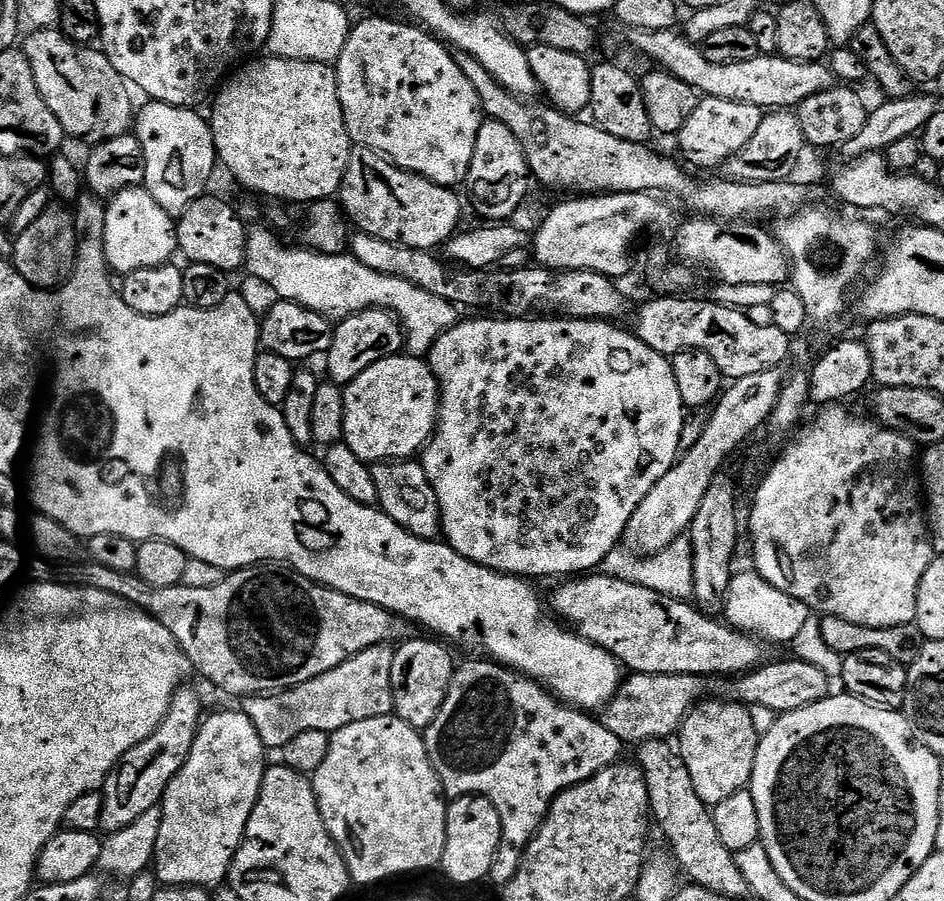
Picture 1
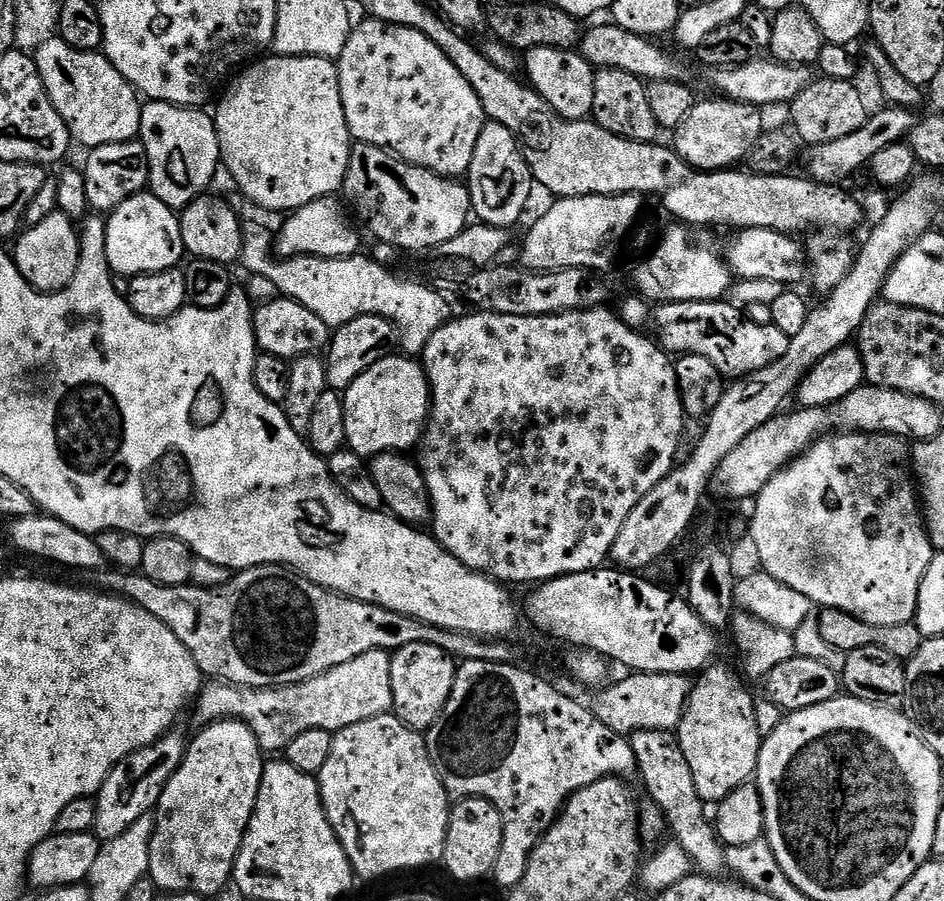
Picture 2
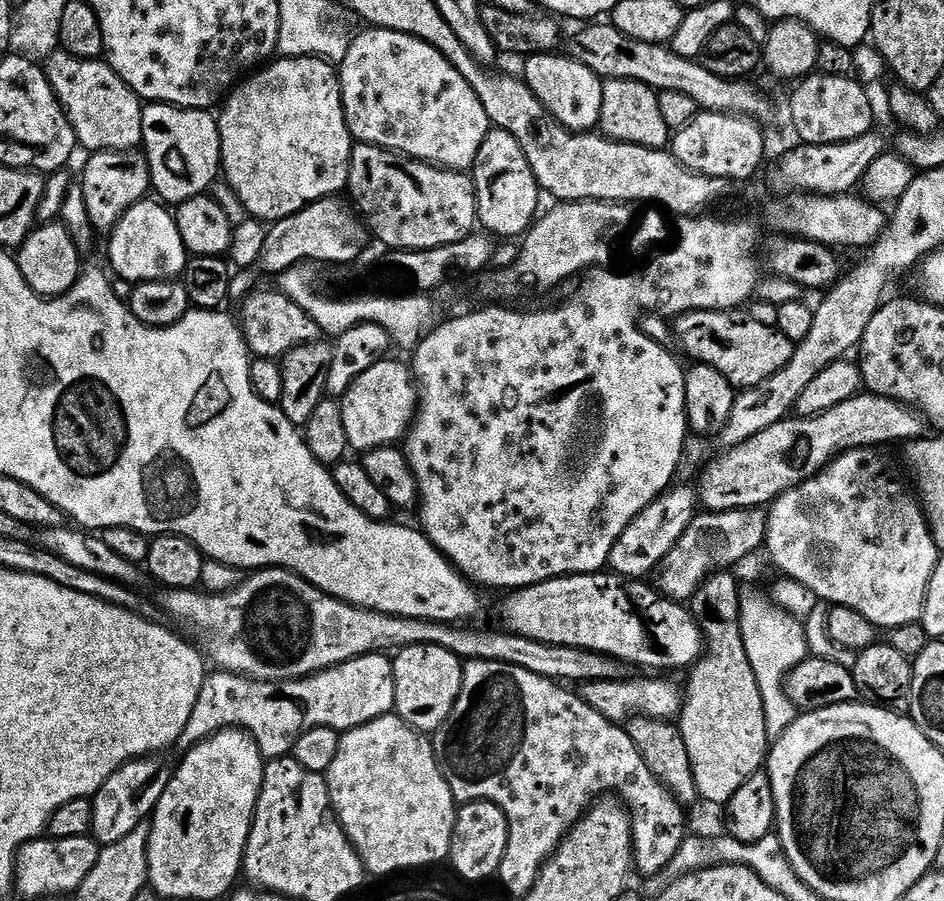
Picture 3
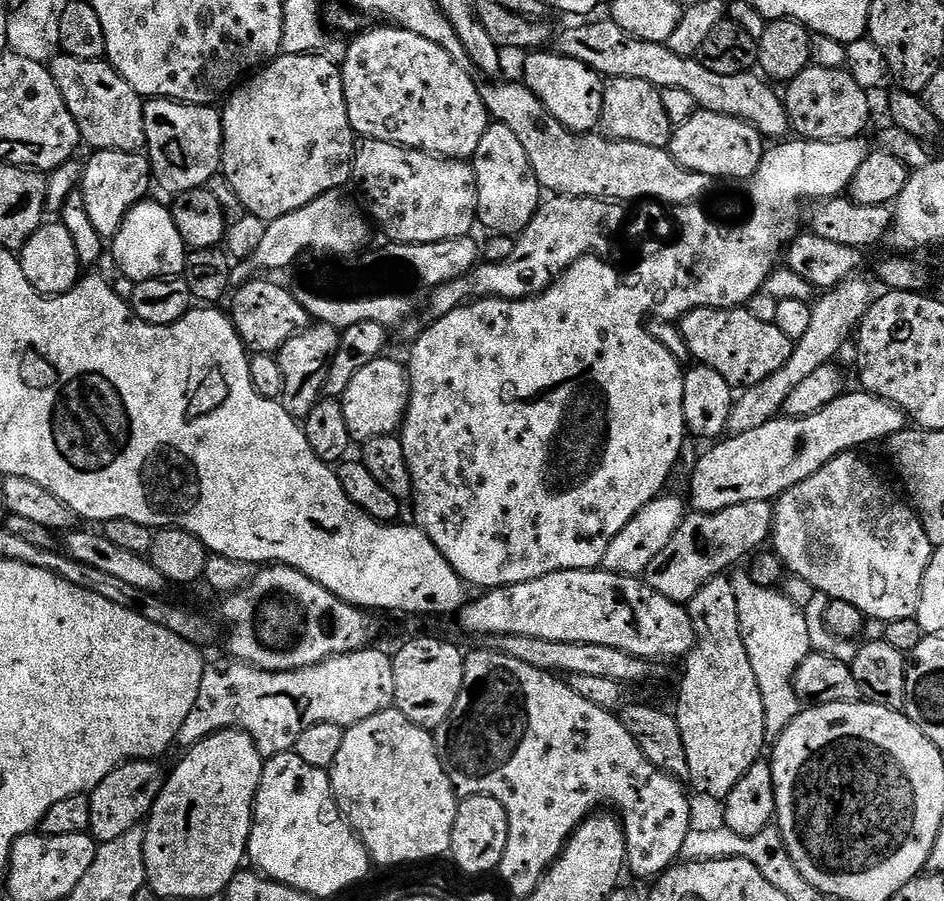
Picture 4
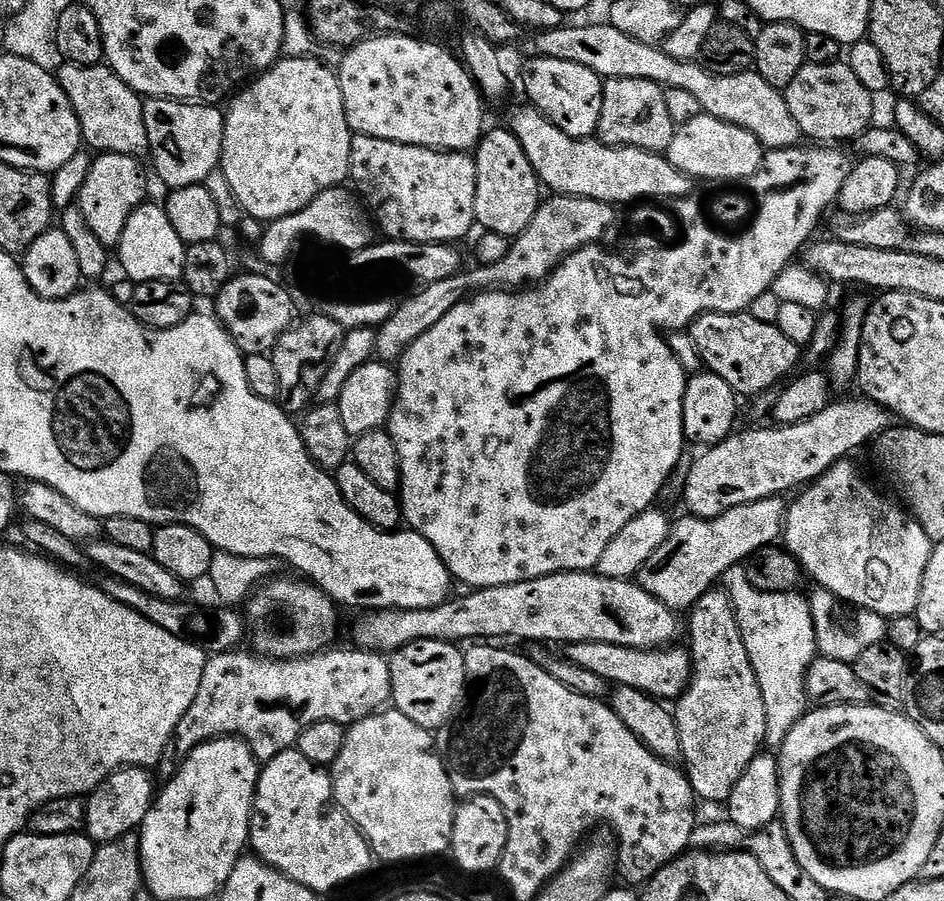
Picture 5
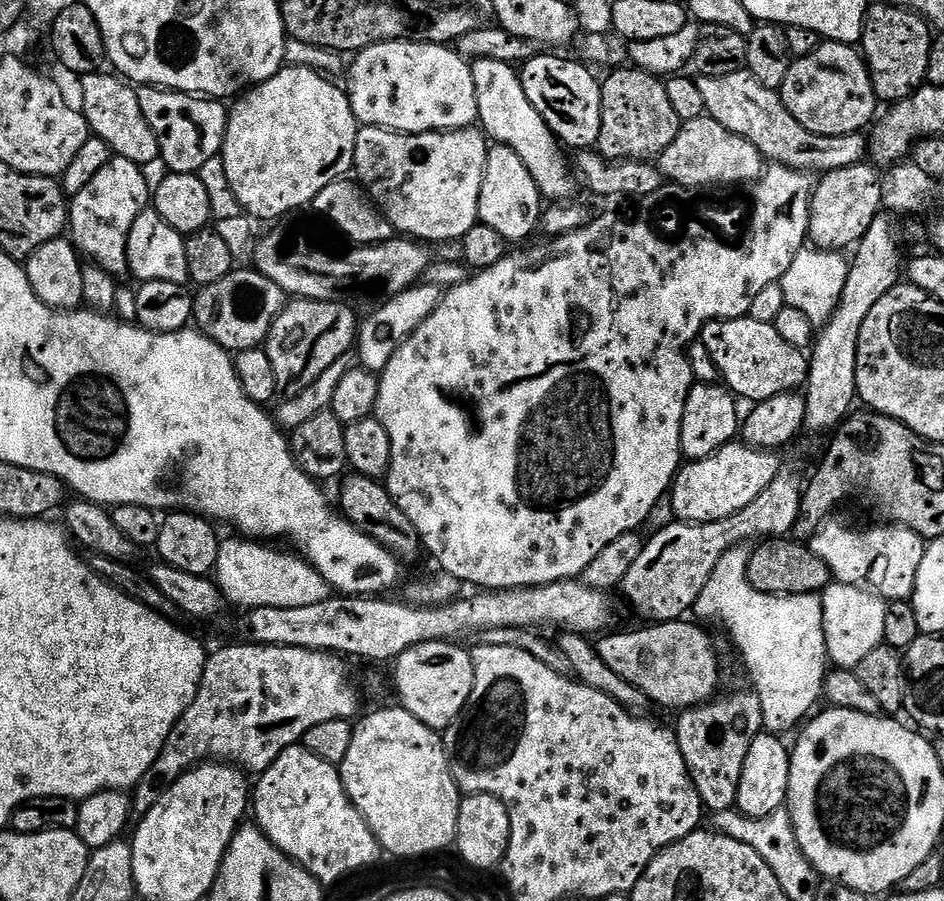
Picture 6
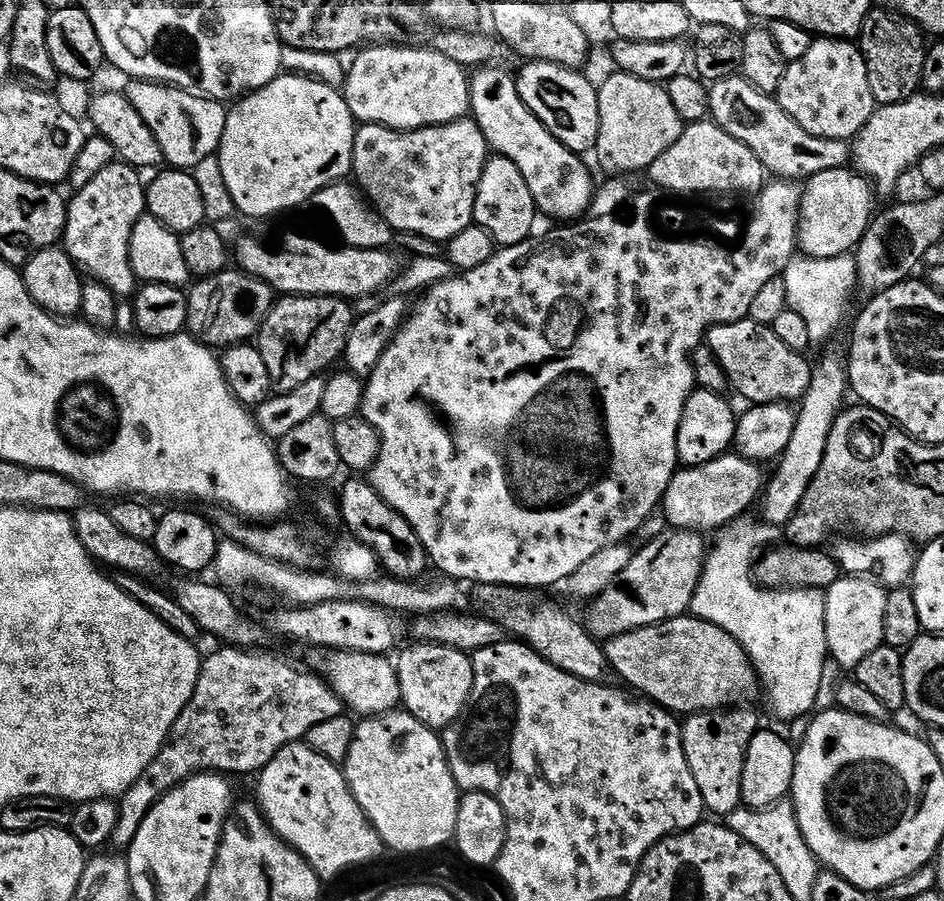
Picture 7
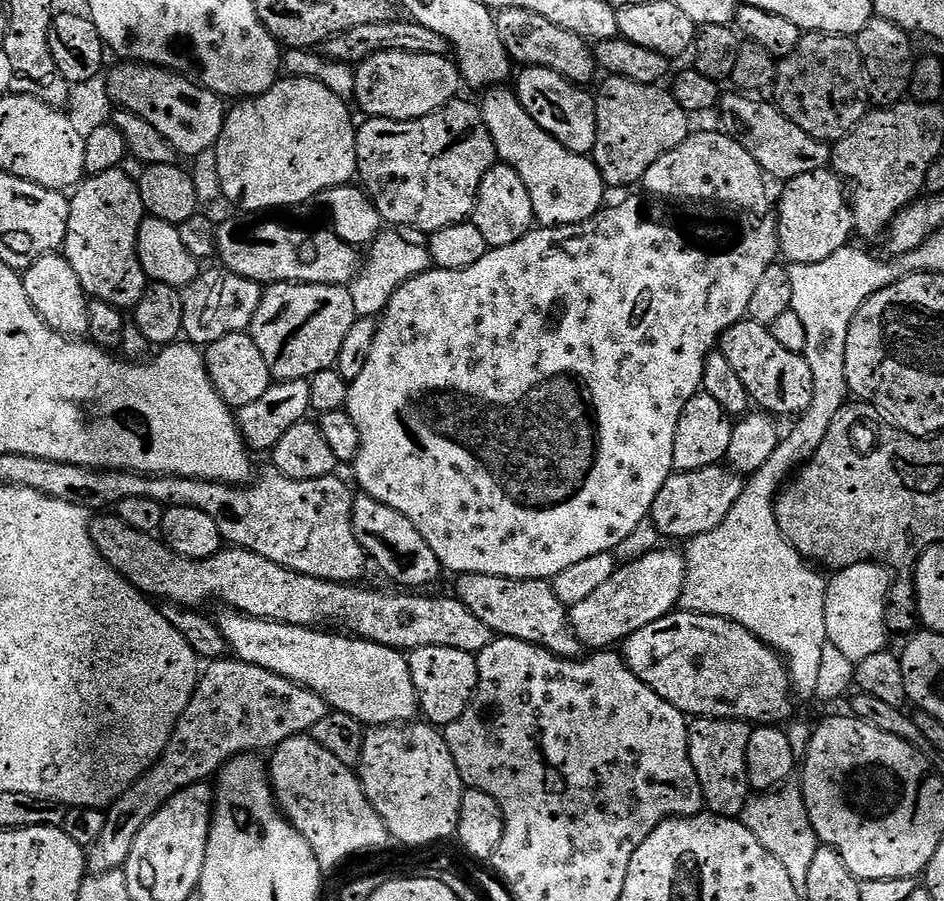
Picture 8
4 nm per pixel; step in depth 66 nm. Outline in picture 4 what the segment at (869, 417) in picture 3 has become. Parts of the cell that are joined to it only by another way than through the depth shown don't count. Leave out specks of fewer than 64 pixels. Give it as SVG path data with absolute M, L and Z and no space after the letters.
M855 391L849 396L848 393L841 394L837 400L827 404L821 412L799 418L777 418L754 430L738 432L713 443L709 447L713 448L699 457L697 469L694 470L690 485L693 509L696 512L711 514L751 500L775 501L796 484L802 483L806 478L810 478L815 472L826 467L835 456L860 450L863 444L872 444L875 440L887 441L896 432L905 431L906 417L901 408L896 408L882 398L871 396L869 392Z

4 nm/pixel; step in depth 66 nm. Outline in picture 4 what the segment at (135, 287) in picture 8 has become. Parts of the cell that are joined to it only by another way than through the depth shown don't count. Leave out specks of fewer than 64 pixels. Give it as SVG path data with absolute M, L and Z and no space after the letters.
M99 150L84 164L84 178L79 191L84 194L86 214L90 214L90 223L105 242L112 242L134 205L149 195L148 187L153 187L152 164L147 155L140 152L119 152L118 150Z

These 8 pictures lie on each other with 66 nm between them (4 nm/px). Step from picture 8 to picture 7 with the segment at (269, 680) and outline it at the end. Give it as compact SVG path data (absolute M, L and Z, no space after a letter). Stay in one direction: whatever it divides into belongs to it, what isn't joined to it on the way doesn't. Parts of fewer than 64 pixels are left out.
M231 646L221 647L221 652L213 656L205 655L200 666L200 677L194 698L182 710L178 722L170 730L164 748L142 770L142 778L130 786L124 795L119 797L120 818L114 828L110 844L116 850L127 850L134 842L135 834L142 826L146 814L160 800L161 796L177 788L183 780L206 772L217 774L233 774L232 772L252 772L258 774L271 762L274 754L288 744L303 741L314 726L322 722L330 722L330 718L338 718L345 711L346 705L339 694L328 683L323 675L315 676L296 664L291 664L284 656L275 656L265 650L245 650Z

